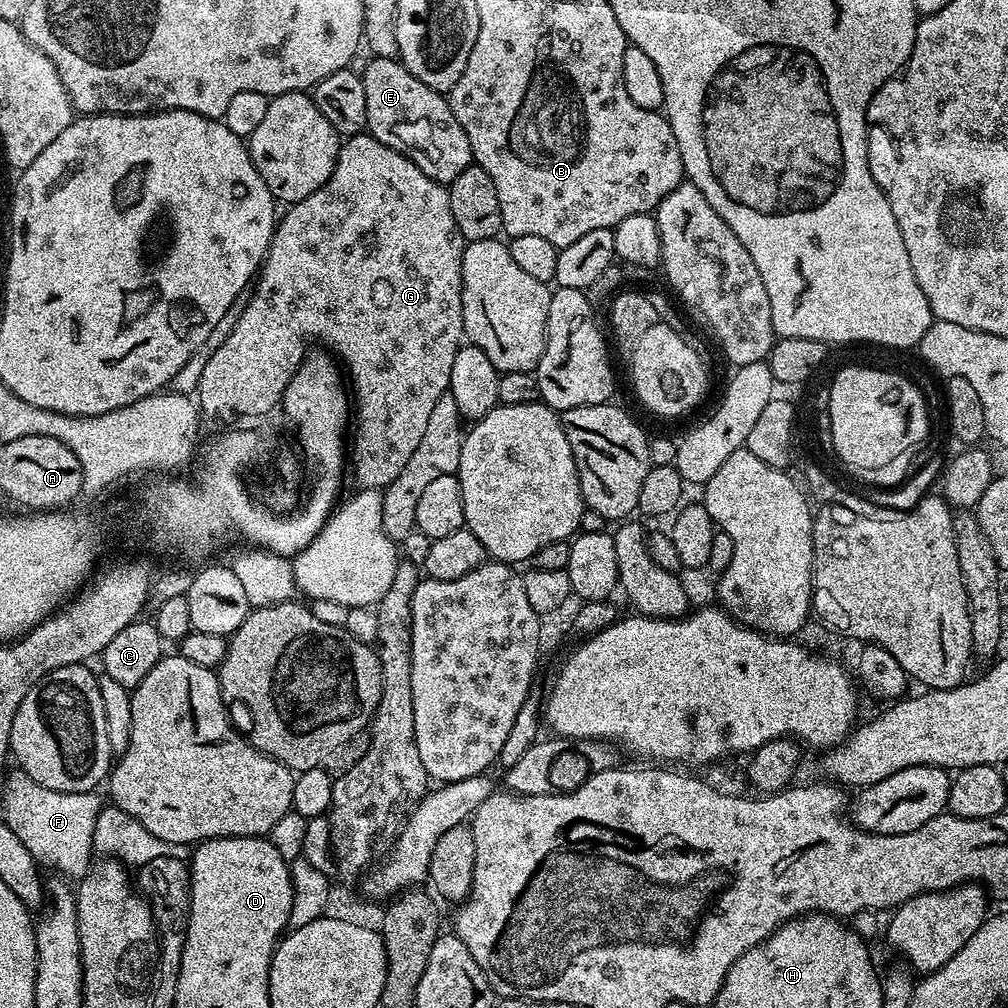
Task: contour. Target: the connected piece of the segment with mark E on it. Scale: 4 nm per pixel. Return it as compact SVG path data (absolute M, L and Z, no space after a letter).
M377 56L369 61L369 64L362 68L366 86L367 135L410 158L410 162L414 162L414 166L418 166L418 170L422 170L426 178L445 186L451 184L454 178L458 178L458 174L462 174L462 170L466 170L469 164L473 163L473 159L466 130L458 126L458 118L454 118L447 99L430 86L426 86L426 82L418 82L418 78L414 78L414 74L410 74L410 70L406 70L399 59Z

